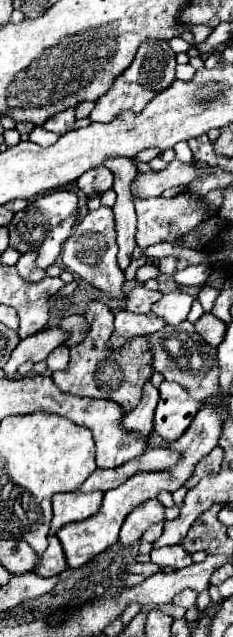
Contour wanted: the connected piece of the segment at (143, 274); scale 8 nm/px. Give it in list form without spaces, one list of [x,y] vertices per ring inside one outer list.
[[[149,263],[138,268],[135,280],[138,282],[146,282],[149,279],[157,278],[160,274],[159,269],[155,266],[154,263]]]

